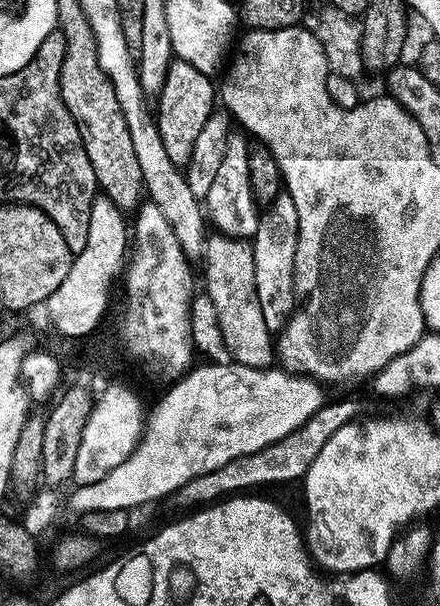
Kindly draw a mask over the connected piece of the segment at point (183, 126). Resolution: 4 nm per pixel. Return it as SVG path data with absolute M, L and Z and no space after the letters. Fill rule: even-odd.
M179 60L172 62L167 83L156 102L156 123L164 152L168 152L168 160L172 160L172 164L180 168L189 167L196 140L200 140L204 124L208 124L210 117L216 113L216 86L213 85L215 83L208 76L198 72L191 64Z

